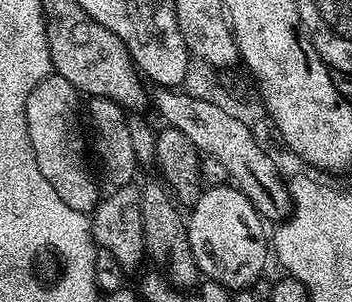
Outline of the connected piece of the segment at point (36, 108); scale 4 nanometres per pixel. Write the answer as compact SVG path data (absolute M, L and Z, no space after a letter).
M51 73L35 89L31 89L31 97L27 97L25 112L27 113L27 133L31 137L31 149L35 153L35 161L39 161L39 173L47 177L47 185L59 193L59 198L71 209L92 212L99 202L97 183L89 176L85 168L85 159L81 156L81 131L77 128L77 99L79 93L62 75Z

